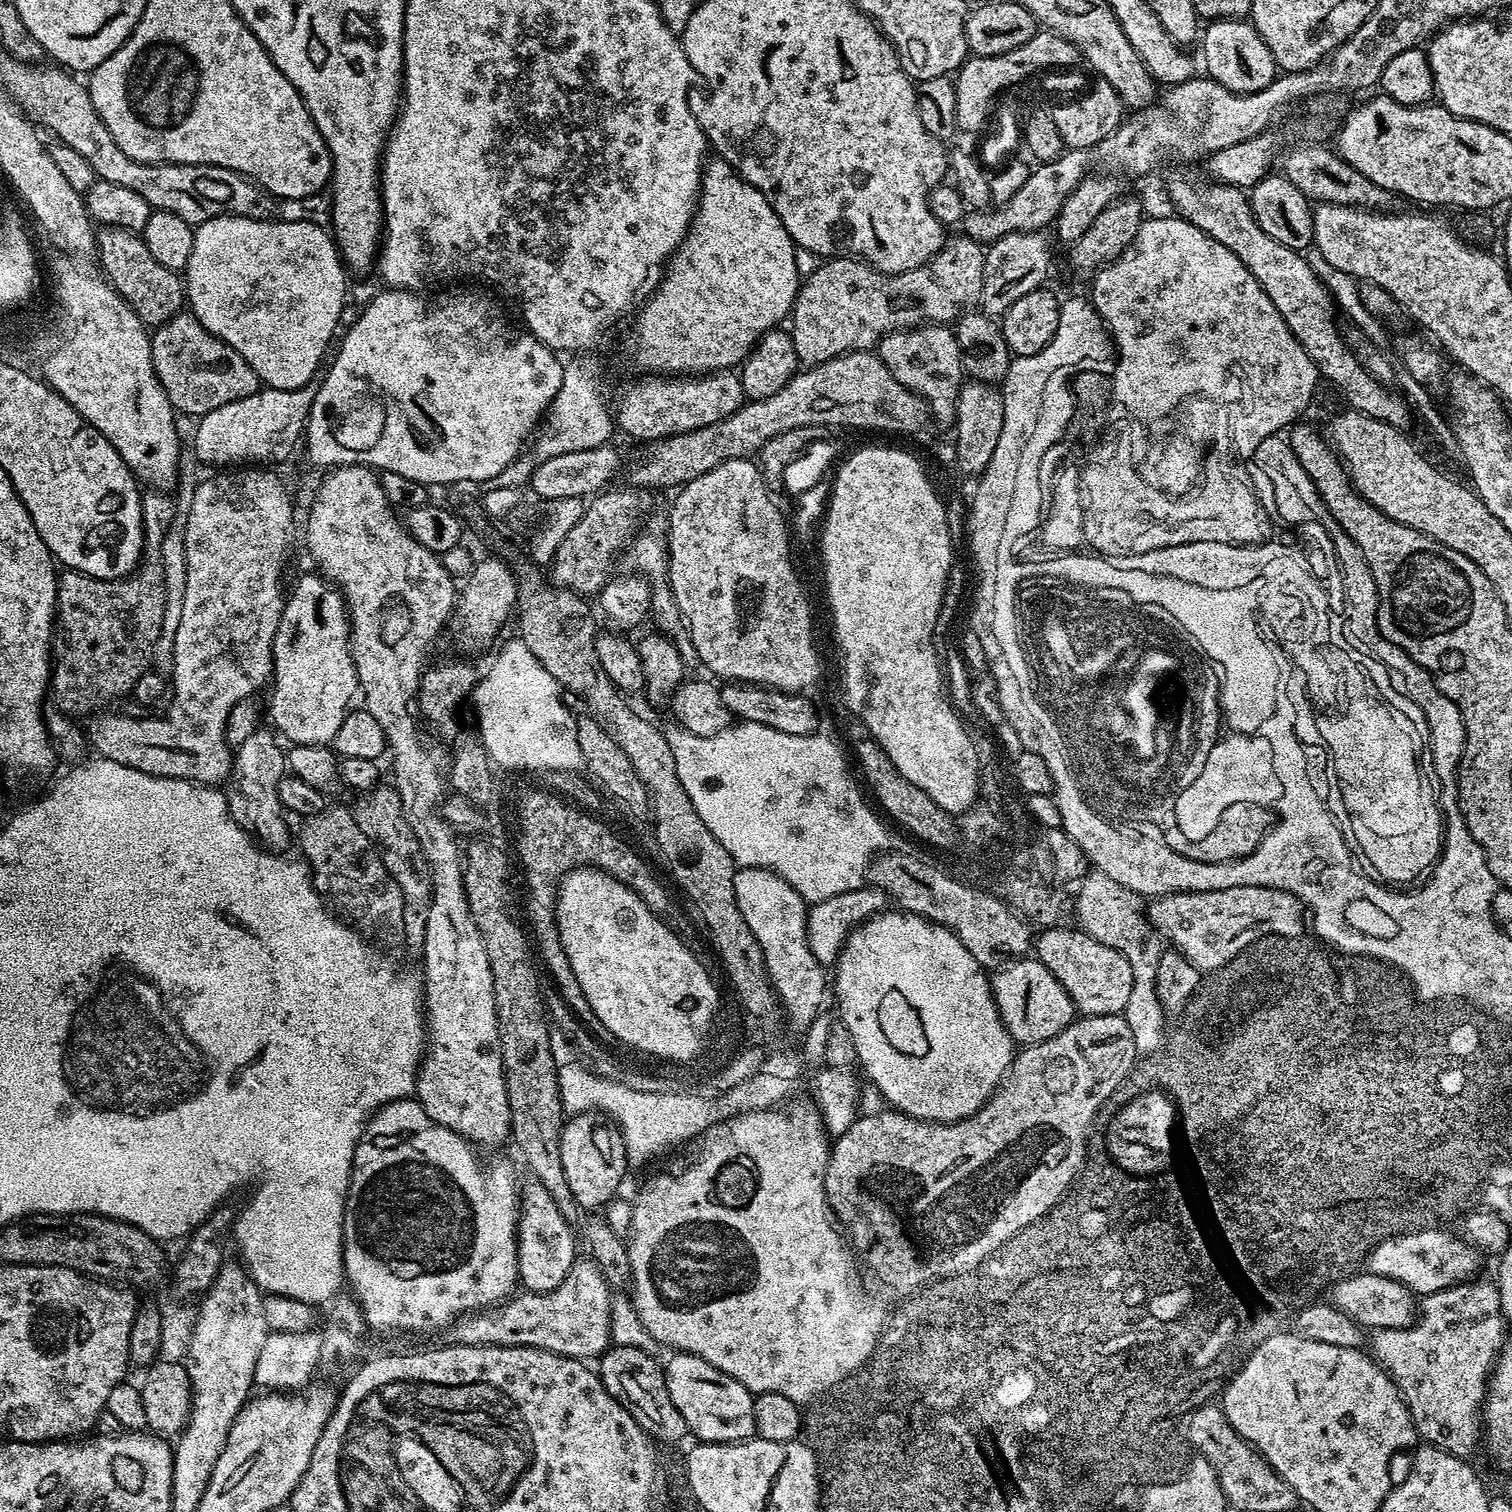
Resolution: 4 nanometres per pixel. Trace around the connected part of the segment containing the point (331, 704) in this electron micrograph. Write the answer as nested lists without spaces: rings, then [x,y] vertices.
[[[313,574],[304,576],[287,593],[284,608],[280,612],[278,630],[272,647],[272,721],[271,727],[289,745],[315,744],[331,745],[334,734],[338,734],[338,726],[348,717],[353,707],[352,699],[358,696],[356,664],[352,660],[352,625],[348,614],[348,606],[340,589],[328,583],[323,576]]]

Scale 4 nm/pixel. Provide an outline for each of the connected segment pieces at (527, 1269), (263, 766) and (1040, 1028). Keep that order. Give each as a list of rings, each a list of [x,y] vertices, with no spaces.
[[[535,1182],[525,1183],[520,1193],[520,1208],[519,1208],[519,1224],[516,1225],[516,1257],[518,1258],[518,1266],[520,1267],[520,1275],[518,1277],[519,1283],[523,1285],[529,1292],[549,1292],[554,1290],[554,1286],[558,1286],[562,1282],[562,1278],[566,1278],[566,1274],[570,1274],[572,1263],[578,1259],[578,1252],[576,1252],[576,1240],[578,1244],[578,1236],[574,1233],[573,1225],[566,1222],[566,1218],[562,1218],[562,1210],[558,1210],[558,1206],[554,1206],[554,1198],[550,1198],[550,1193],[546,1191],[546,1186]]]
[[[271,727],[257,728],[246,742],[235,749],[230,783],[226,788],[228,813],[232,815],[232,821],[257,845],[277,854],[283,853],[288,844],[289,819],[279,800],[280,780],[286,775],[286,752],[284,748],[280,749],[279,743],[281,741]]]
[[[1016,958],[1005,963],[991,977],[992,997],[1000,1012],[1000,1021],[1017,1045],[1027,1046],[1050,1039],[1066,1030],[1077,1015],[1070,994],[1050,970],[1035,958]]]

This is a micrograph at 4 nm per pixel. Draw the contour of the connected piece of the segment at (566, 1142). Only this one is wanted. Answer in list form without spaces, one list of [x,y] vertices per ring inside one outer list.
[[[598,1111],[583,1112],[573,1115],[563,1125],[561,1130],[561,1158],[562,1170],[566,1170],[566,1183],[570,1185],[570,1194],[580,1203],[581,1209],[603,1209],[610,1200],[621,1190],[620,1183],[624,1180],[624,1171],[629,1171],[626,1146],[623,1144],[623,1134],[620,1129],[608,1118]]]

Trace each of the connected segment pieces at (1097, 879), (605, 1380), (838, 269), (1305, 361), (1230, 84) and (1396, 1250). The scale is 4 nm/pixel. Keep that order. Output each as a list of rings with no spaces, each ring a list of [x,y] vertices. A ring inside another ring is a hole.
[[[1089,871],[1078,884],[1078,896],[1074,898],[1074,918],[1079,929],[1103,945],[1118,950],[1130,962],[1134,970],[1136,992],[1148,996],[1150,987],[1156,986],[1156,971],[1162,951],[1162,937],[1148,919],[1145,897],[1134,890],[1114,882],[1109,875]],[[1161,944],[1161,945],[1160,945]]]
[[[612,1346],[599,1357],[598,1375],[607,1392],[635,1418],[638,1426],[661,1445],[672,1444],[689,1435],[686,1418],[670,1402],[670,1390],[666,1390],[666,1378],[661,1361],[634,1346]]]
[[[957,235],[945,243],[933,260],[905,272],[880,272],[871,264],[850,256],[837,256],[817,263],[816,269],[803,277],[790,313],[792,341],[801,365],[824,364],[848,352],[867,352],[875,349],[887,332],[898,332],[901,328],[918,328],[922,324],[948,326],[965,310],[971,309],[982,294],[985,249],[979,239]]]
[[[1160,216],[1157,220],[1145,219],[1134,242],[1130,242],[1130,246],[1125,252],[1112,263],[1105,264],[1099,272],[1093,275],[1094,282],[1090,299],[1100,317],[1104,319],[1104,325],[1111,332],[1113,341],[1125,344],[1126,354],[1134,354],[1134,360],[1142,360],[1142,370],[1146,368],[1148,376],[1158,376],[1156,378],[1158,384],[1142,386],[1142,390],[1146,390],[1144,397],[1147,406],[1168,408],[1168,404],[1172,404],[1172,408],[1176,408],[1176,491],[1186,493],[1190,490],[1188,480],[1198,479],[1199,481],[1203,475],[1202,459],[1205,458],[1206,449],[1214,440],[1214,428],[1227,435],[1226,440],[1232,444],[1236,455],[1247,458],[1247,460],[1251,459],[1258,444],[1264,438],[1283,431],[1284,426],[1285,428],[1289,427],[1301,417],[1299,415],[1303,412],[1304,407],[1311,402],[1312,395],[1316,392],[1318,373],[1310,354],[1306,354],[1306,350],[1298,342],[1298,338],[1294,338],[1290,326],[1286,326],[1282,314],[1278,314],[1278,306],[1274,306],[1274,302],[1270,302],[1270,298],[1266,294],[1266,290],[1262,290],[1258,278],[1254,278],[1254,274],[1250,274],[1250,270],[1246,270],[1246,266],[1241,260],[1230,250],[1226,250],[1226,246],[1222,246],[1222,242],[1210,238],[1210,234],[1198,230],[1198,226],[1194,226],[1189,220],[1172,216]]]
[[[1247,19],[1213,20],[1203,29],[1202,40],[1203,36],[1204,68],[1208,71],[1205,73],[1226,86],[1226,90],[1250,94],[1276,80],[1278,69],[1274,54],[1270,54],[1270,46],[1262,42],[1258,30]]]
[[[1437,1226],[1420,1232],[1404,1232],[1401,1236],[1391,1236],[1374,1246],[1366,1257],[1367,1271],[1394,1278],[1402,1282],[1414,1294],[1427,1294],[1462,1284],[1473,1279],[1480,1268],[1481,1253],[1455,1231],[1443,1232]]]

